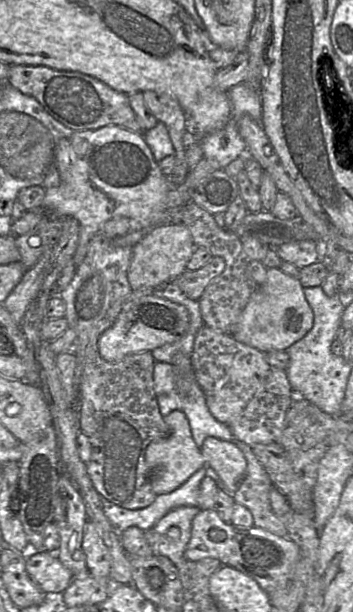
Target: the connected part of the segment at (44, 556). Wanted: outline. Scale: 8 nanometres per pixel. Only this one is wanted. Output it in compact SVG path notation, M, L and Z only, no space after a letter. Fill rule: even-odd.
M48 551L29 554L26 571L32 581L46 594L63 593L74 579L73 574Z

